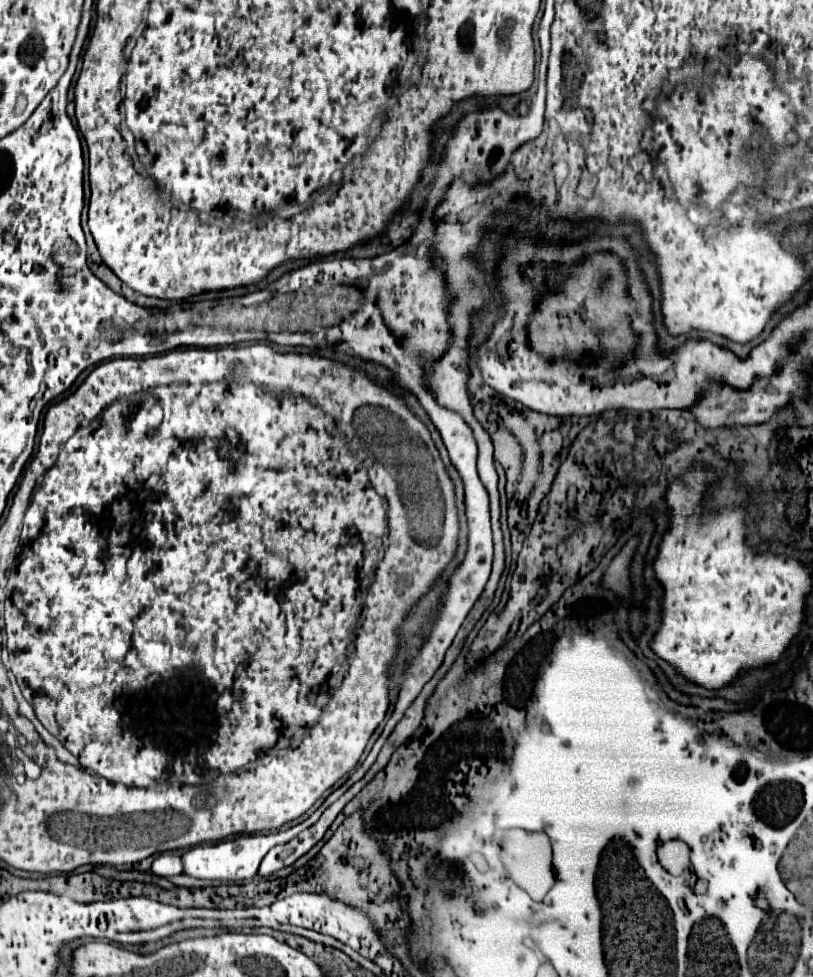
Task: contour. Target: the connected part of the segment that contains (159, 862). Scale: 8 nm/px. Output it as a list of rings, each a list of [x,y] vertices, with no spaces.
[[[166,852],[166,854],[160,854],[154,862],[152,862],[152,872],[156,876],[174,876],[174,874],[182,874],[182,862],[180,862],[180,856],[174,854],[174,852]]]

